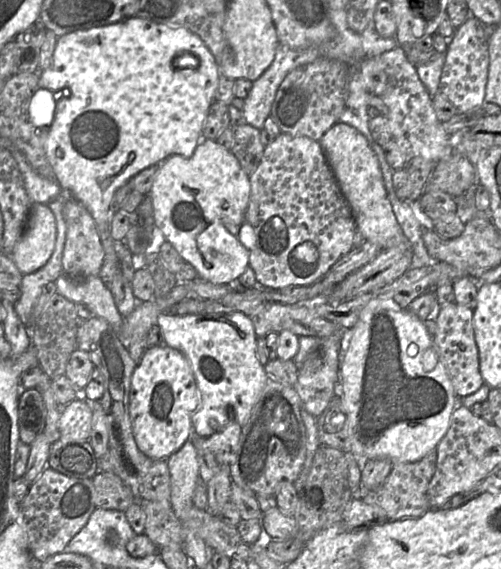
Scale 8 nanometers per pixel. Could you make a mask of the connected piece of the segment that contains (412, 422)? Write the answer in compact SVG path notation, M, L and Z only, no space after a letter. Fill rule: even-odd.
M374 298L362 309L355 326L348 331L342 332L341 338L341 360L339 369L338 392L344 411L348 420L349 452L361 464L365 464L371 459L387 458L393 463L415 462L422 459L430 451L436 450L439 441L446 434L452 412L457 407L459 397L455 394L451 380L446 369L438 357L438 353L433 345L432 336L429 334L424 321L408 310L402 308L391 298Z

